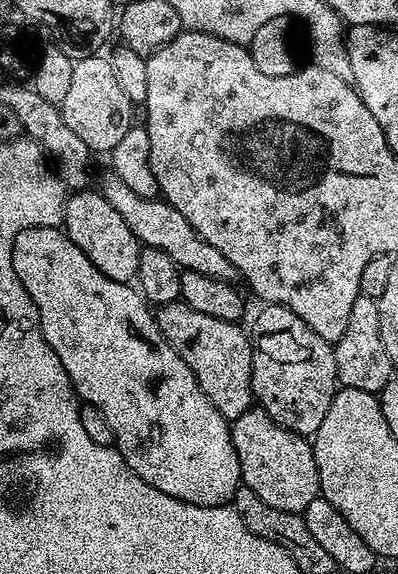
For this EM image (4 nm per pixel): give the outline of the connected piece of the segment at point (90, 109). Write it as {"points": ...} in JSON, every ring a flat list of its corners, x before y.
{"points":[[98,54,82,55,80,59,71,70,71,87,67,98,63,98,59,105,62,120,86,143,90,152,108,154,115,146,119,146,119,138,123,138,123,134,127,134,127,130,134,127,135,106,119,87,115,70,111,70,108,58]]}

